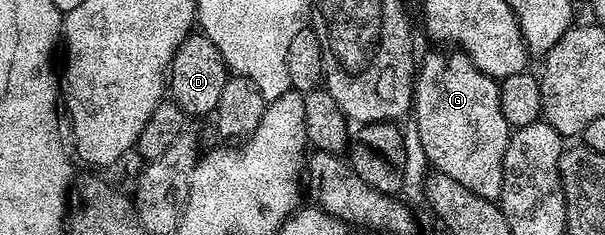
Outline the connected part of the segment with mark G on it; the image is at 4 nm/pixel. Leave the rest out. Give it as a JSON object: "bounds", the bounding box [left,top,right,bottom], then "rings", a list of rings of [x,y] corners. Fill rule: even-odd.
{"bounds":[412,51,510,201],"rings":[[[448,51],[452,52],[428,52],[424,60],[422,56],[414,80],[412,106],[420,148],[428,155],[435,171],[454,178],[454,182],[462,182],[466,190],[474,190],[474,194],[482,198],[499,201],[504,177],[504,155],[510,137],[510,125],[506,114],[502,112],[500,85],[493,77],[475,68],[467,52]]]}

